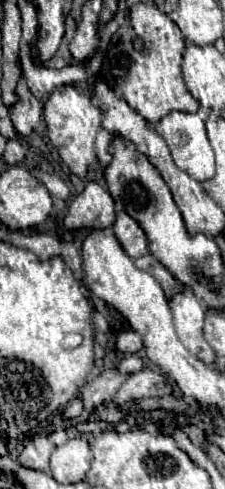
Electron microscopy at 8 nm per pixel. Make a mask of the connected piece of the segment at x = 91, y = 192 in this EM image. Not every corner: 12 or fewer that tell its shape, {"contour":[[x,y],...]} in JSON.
{"contour":[[98,183],[74,197],[64,229],[104,229],[114,201]]}

